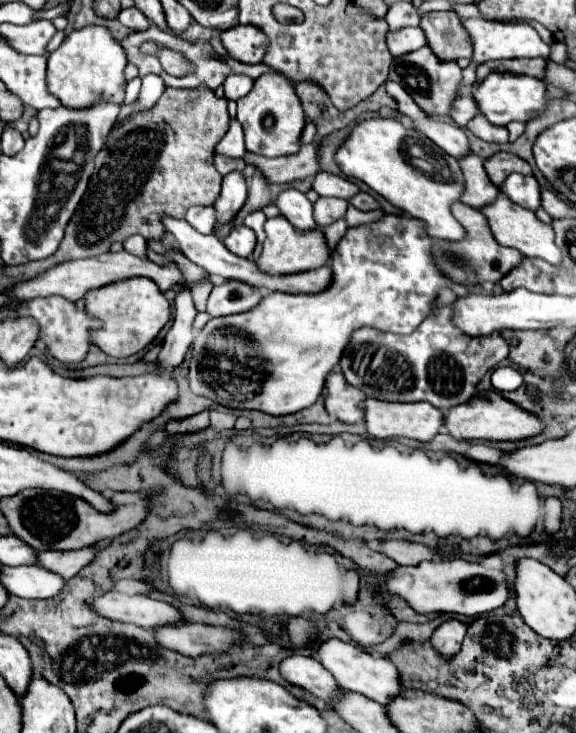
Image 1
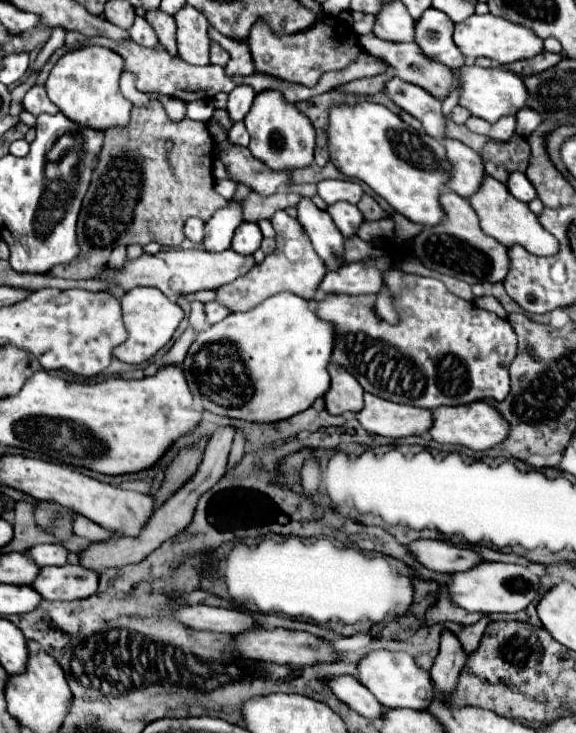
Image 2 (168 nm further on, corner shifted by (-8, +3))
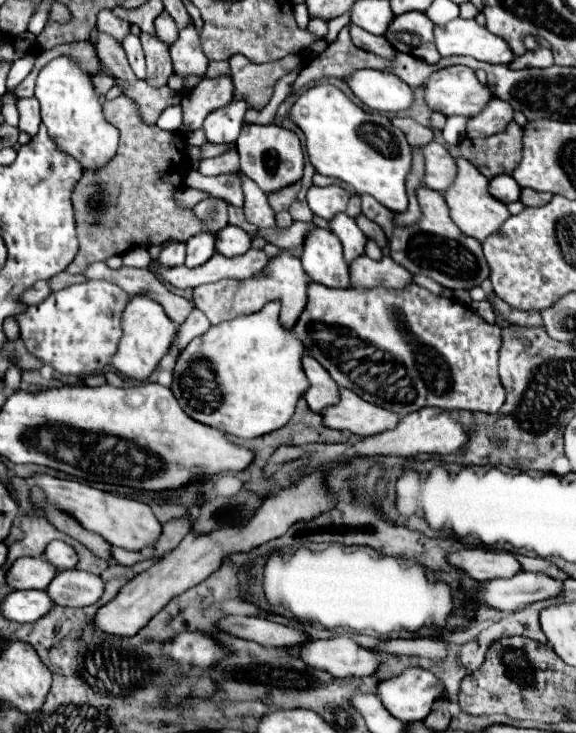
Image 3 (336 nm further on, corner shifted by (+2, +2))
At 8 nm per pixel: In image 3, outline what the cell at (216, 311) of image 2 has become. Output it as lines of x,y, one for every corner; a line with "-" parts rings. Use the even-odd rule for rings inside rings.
195,307
191,311
191,315
179,325
179,349
185,349
185,345
189,345
189,341
193,337
203,335
209,327
211,327
211,323
205,317
205,313
201,313
201,309

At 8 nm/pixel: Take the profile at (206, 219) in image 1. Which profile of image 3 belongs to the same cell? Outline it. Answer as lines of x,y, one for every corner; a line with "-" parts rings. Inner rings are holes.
169,243
167,247
163,247
161,255
157,257
161,265
173,267
173,265
181,265
185,261
185,243

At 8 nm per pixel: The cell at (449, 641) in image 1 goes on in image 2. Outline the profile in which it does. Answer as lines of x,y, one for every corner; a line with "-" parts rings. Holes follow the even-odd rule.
443,632
439,656
431,668
431,678
439,694
447,696
455,692
457,678
465,666
465,660
467,660
467,654
463,652
459,640
451,632

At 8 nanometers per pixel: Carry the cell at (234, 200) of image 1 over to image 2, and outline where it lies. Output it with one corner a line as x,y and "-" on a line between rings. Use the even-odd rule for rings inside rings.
229,202
227,208
219,210
211,220
205,222
205,238
203,248
207,252
223,252
231,248
231,238
237,226
243,222
241,204

